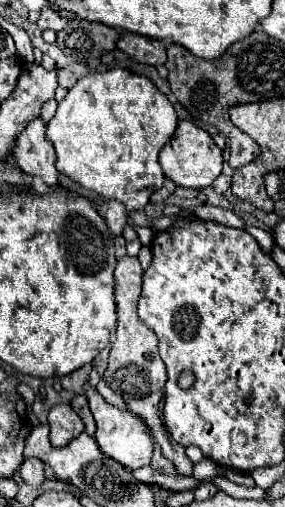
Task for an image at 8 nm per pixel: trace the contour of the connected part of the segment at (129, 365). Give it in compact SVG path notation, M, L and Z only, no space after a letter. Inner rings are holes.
M126 256L122 260L118 260L116 270L114 270L114 278L116 278L116 306L118 306L118 330L116 330L116 340L112 344L110 350L110 362L108 368L104 372L104 378L108 382L108 386L112 390L116 390L126 406L140 414L148 428L150 434L154 438L154 442L160 446L162 454L174 462L174 466L178 468L180 474L190 476L194 464L190 462L190 458L184 452L184 446L170 440L170 434L166 432L164 420L162 420L162 398L164 398L164 384L166 384L166 366L158 354L158 340L156 334L144 326L138 318L138 300L140 300L140 292L142 292L142 268L138 258Z

